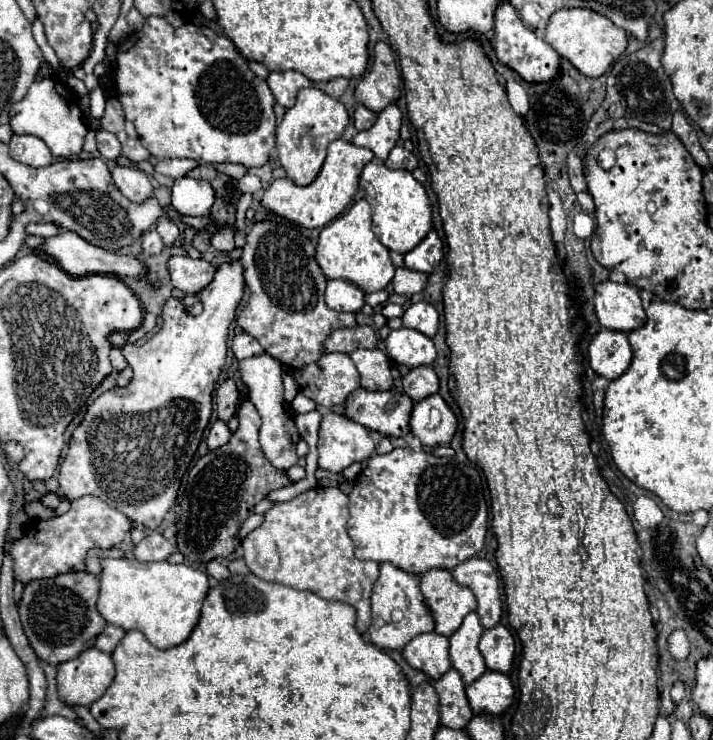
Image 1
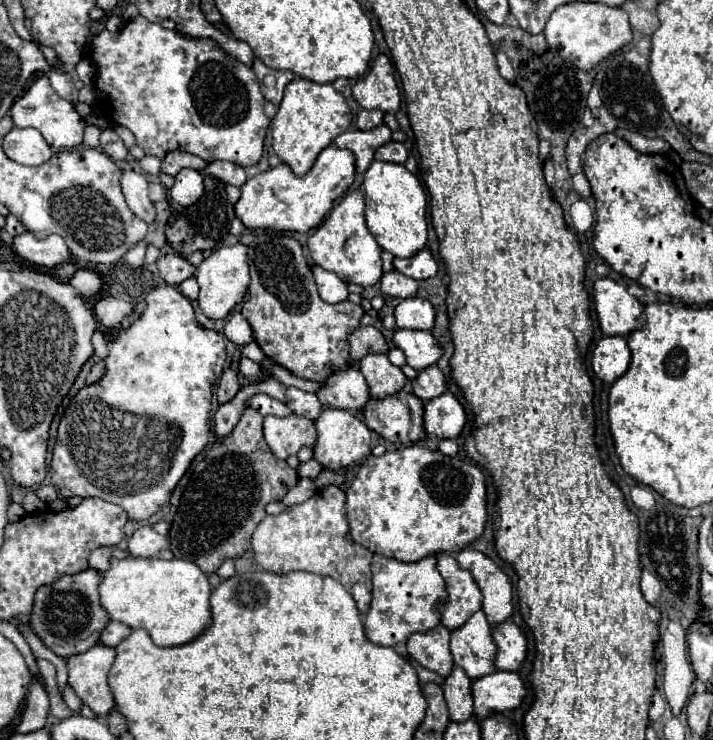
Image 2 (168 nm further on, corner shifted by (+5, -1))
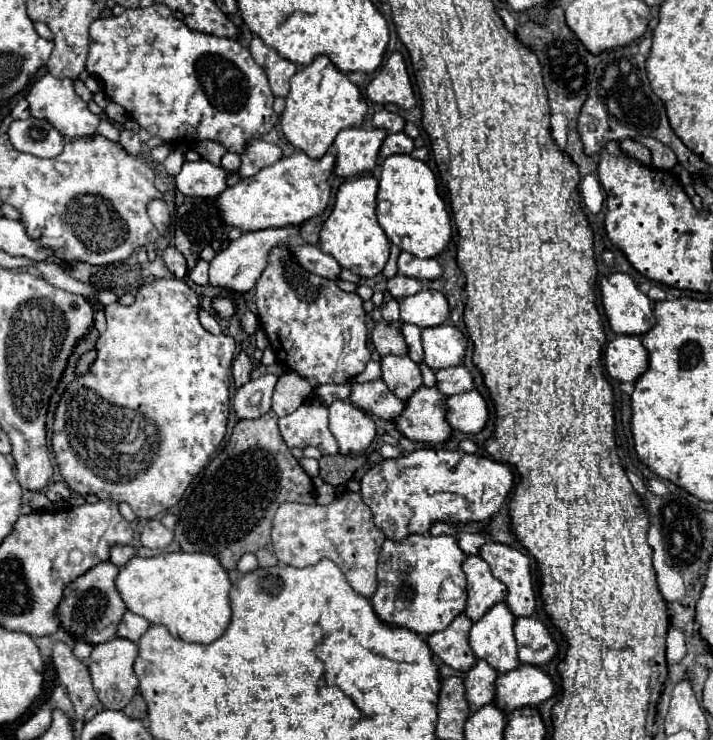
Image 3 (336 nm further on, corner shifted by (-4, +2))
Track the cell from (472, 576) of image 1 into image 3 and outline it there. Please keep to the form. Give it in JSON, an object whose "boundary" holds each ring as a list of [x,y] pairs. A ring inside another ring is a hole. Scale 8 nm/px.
{"boundary":[[[487,541],[481,549],[481,557],[489,563],[491,573],[501,579],[509,595],[505,603],[509,605],[515,617],[529,617],[537,609],[533,579],[531,579],[531,565],[529,557],[515,547]]]}

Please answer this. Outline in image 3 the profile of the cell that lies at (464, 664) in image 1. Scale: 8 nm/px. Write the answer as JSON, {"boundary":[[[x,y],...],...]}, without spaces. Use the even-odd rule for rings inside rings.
{"boundary":[[[497,603],[471,627],[469,643],[479,659],[485,659],[499,673],[519,667],[517,643],[513,635],[515,615],[505,603]]]}

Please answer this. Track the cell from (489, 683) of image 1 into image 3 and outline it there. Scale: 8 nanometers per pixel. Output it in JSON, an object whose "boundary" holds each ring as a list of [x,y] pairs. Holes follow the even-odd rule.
{"boundary":[[[521,665],[497,677],[495,705],[505,713],[533,707],[555,695],[555,681],[535,665]]]}

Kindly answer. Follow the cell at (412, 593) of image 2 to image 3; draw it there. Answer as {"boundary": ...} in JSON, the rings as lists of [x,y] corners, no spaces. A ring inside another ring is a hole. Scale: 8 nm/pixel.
{"boundary":[[[407,535],[403,541],[385,539],[379,553],[377,579],[379,585],[371,595],[371,605],[375,613],[393,625],[407,627],[419,635],[431,635],[443,631],[459,613],[465,611],[465,597],[441,601],[439,589],[445,579],[453,579],[457,585],[465,587],[465,573],[461,569],[467,555],[461,551],[453,535]]]}

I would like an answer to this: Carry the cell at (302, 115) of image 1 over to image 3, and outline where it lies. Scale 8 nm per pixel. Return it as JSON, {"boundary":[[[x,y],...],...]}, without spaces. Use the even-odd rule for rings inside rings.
{"boundary":[[[317,55],[313,63],[301,67],[291,77],[291,91],[281,115],[281,127],[291,145],[305,151],[309,157],[323,157],[335,141],[335,135],[345,127],[361,127],[367,113],[367,103],[355,83],[339,71],[327,55]]]}

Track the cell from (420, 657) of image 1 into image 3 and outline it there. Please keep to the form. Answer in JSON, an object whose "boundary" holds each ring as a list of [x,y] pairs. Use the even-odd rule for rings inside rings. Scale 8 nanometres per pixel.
{"boundary":[[[459,615],[453,619],[453,623],[443,629],[437,631],[433,635],[427,637],[427,643],[431,647],[431,651],[449,667],[457,669],[457,671],[469,671],[475,663],[477,657],[473,655],[471,647],[469,647],[469,629],[471,629],[471,621],[467,615]]]}

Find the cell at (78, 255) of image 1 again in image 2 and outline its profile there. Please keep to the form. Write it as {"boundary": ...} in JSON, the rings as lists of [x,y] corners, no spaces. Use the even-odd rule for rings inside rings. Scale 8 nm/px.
{"boundary":[[[30,232],[20,234],[14,238],[14,250],[20,258],[46,268],[56,268],[60,264],[76,262],[72,252],[68,252],[68,246],[64,244],[62,236],[48,236],[48,238],[36,238]]]}

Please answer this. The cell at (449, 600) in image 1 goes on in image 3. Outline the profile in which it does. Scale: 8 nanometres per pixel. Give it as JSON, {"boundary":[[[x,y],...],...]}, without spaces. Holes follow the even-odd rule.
{"boundary":[[[469,555],[463,563],[467,575],[467,609],[465,615],[471,621],[479,621],[493,605],[507,597],[507,587],[493,577],[489,565],[479,555]]]}

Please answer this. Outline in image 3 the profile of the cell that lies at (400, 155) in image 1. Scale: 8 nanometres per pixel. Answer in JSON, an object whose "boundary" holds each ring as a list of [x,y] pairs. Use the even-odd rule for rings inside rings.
{"boundary":[[[389,133],[381,145],[381,151],[379,151],[379,159],[383,161],[385,157],[389,155],[395,155],[395,153],[411,153],[415,147],[413,147],[413,139],[407,137],[405,133]]]}

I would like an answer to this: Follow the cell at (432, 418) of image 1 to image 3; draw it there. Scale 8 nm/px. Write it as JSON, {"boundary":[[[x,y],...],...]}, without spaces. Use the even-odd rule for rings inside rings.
{"boundary":[[[479,391],[447,397],[447,421],[455,431],[479,433],[489,419],[487,401]]]}

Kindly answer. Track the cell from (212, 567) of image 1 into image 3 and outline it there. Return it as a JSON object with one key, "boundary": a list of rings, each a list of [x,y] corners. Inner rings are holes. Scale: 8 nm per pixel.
{"boundary":[[[245,553],[243,557],[241,557],[241,561],[239,561],[239,571],[241,573],[249,573],[249,571],[253,571],[253,569],[257,569],[259,567],[259,563],[257,563],[257,557],[253,555],[253,553]]]}

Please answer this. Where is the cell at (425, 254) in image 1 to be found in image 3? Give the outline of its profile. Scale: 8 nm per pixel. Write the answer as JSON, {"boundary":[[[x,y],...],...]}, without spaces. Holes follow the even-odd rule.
{"boundary":[[[401,253],[397,259],[399,273],[405,273],[405,277],[417,277],[419,281],[423,279],[439,279],[441,277],[441,265],[435,259],[419,259],[411,253]]]}

